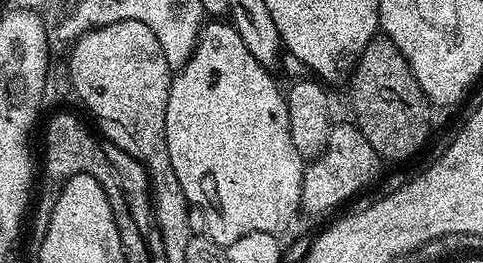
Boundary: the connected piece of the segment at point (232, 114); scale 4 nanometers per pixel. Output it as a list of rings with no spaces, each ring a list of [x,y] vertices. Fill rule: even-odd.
[[[211,19],[206,22],[200,28],[199,38],[195,40],[195,50],[193,51],[193,55],[188,61],[183,65],[183,68],[178,70],[172,76],[171,79],[171,90],[169,91],[169,107],[165,107],[165,143],[169,143],[169,160],[173,163],[173,171],[177,171],[177,180],[181,182],[181,191],[185,191],[185,195],[187,196],[188,202],[192,206],[195,205],[197,208],[203,212],[203,225],[205,228],[206,236],[212,237],[218,245],[221,246],[229,246],[233,243],[237,243],[237,239],[245,239],[245,235],[253,235],[254,233],[274,233],[278,234],[280,232],[279,229],[283,229],[287,224],[290,223],[291,220],[295,217],[295,212],[300,212],[301,206],[299,204],[299,200],[301,199],[301,191],[303,190],[303,170],[305,168],[305,162],[303,156],[299,154],[297,151],[297,147],[293,147],[293,135],[289,135],[289,111],[287,110],[287,99],[284,93],[284,90],[279,89],[279,85],[274,81],[272,70],[265,68],[261,65],[261,63],[257,63],[257,59],[253,59],[252,52],[245,47],[244,40],[241,39],[241,36],[238,35],[234,26],[231,24],[230,20],[227,19]]]

